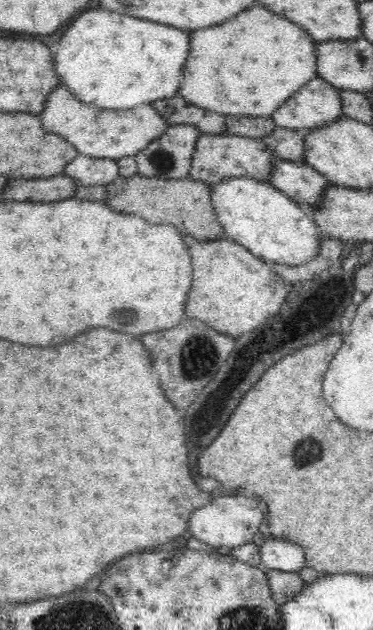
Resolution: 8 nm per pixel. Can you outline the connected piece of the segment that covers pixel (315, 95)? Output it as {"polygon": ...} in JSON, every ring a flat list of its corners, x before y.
{"polygon":[[321,77,309,79,273,112,277,127,307,132,342,115,339,89]]}

